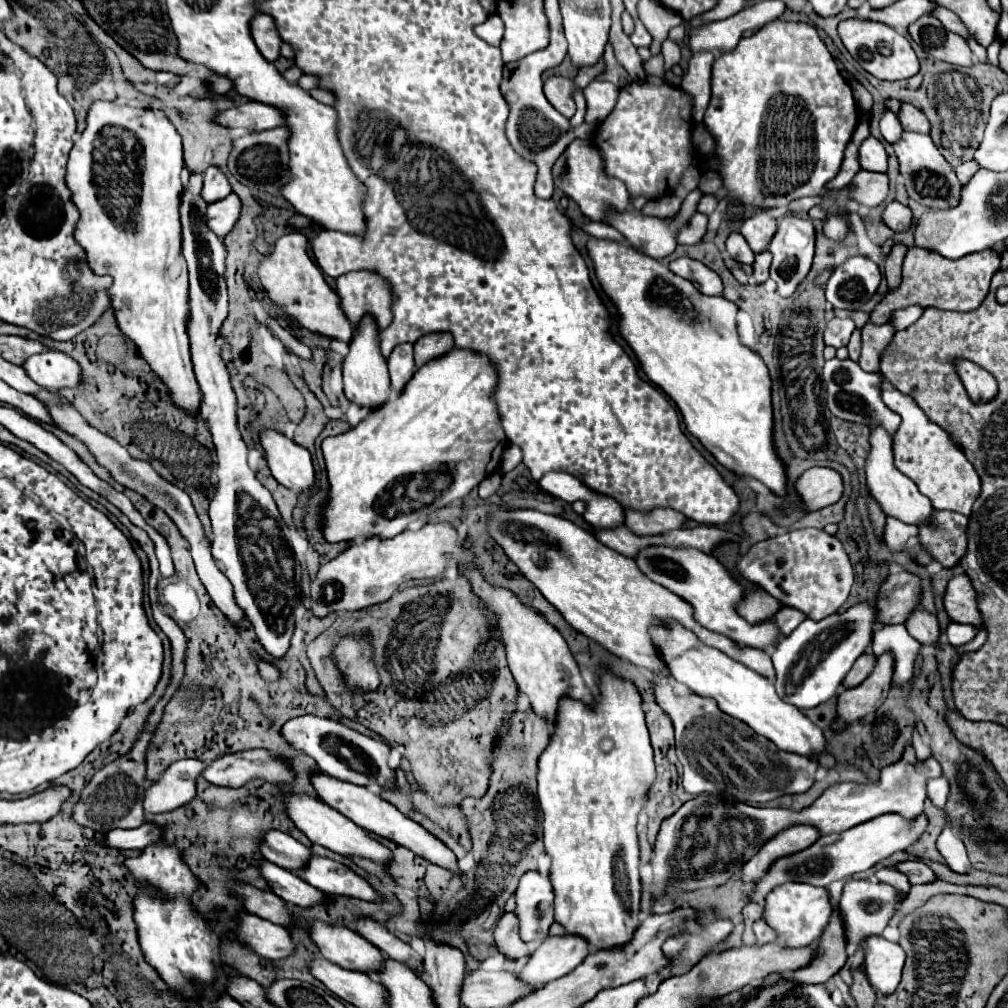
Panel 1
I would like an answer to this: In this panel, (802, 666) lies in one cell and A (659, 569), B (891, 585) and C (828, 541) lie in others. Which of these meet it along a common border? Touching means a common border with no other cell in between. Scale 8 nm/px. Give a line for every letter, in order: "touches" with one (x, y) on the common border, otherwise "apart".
A: touches (778, 643)
B: touches (877, 612)
C: touches (822, 618)

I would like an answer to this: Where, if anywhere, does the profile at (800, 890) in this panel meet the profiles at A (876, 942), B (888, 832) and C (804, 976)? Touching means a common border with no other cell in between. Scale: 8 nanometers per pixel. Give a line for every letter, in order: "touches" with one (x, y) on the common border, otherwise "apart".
A: apart
B: touches (793, 881)
C: touches (829, 918)

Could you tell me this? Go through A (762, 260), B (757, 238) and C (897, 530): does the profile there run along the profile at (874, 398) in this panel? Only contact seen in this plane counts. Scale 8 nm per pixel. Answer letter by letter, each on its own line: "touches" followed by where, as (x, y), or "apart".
A: apart
B: apart
C: apart

